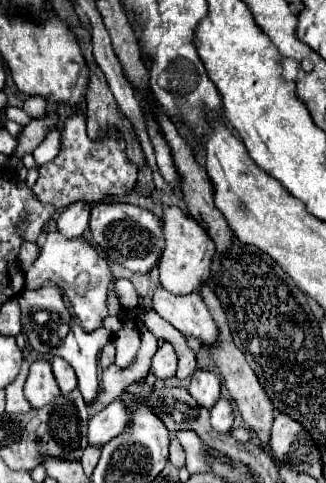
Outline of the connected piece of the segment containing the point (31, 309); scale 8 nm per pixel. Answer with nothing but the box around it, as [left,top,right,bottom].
[18,286,111,402]

